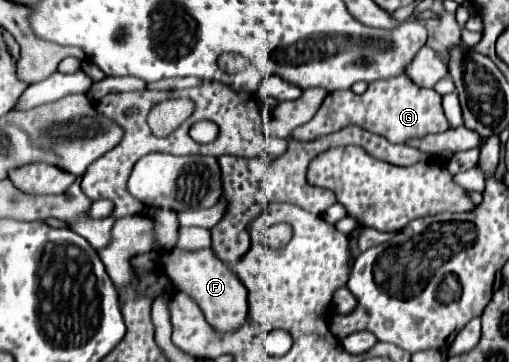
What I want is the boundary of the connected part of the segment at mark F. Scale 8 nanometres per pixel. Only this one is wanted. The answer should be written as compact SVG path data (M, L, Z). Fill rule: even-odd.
M172 249L162 257L162 267L172 279L172 283L188 293L202 309L206 321L218 333L230 333L240 329L248 319L248 289L242 287L242 281L214 255L212 249L200 251L182 251Z

